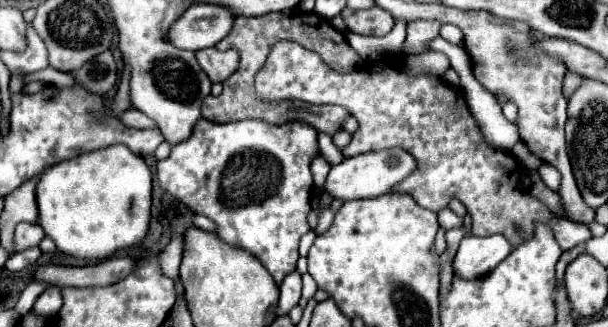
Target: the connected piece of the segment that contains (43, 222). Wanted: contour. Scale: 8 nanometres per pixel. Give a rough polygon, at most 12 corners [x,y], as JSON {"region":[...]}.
{"region":[[126,145],[60,161],[36,187],[62,253],[146,237],[152,173]]}

